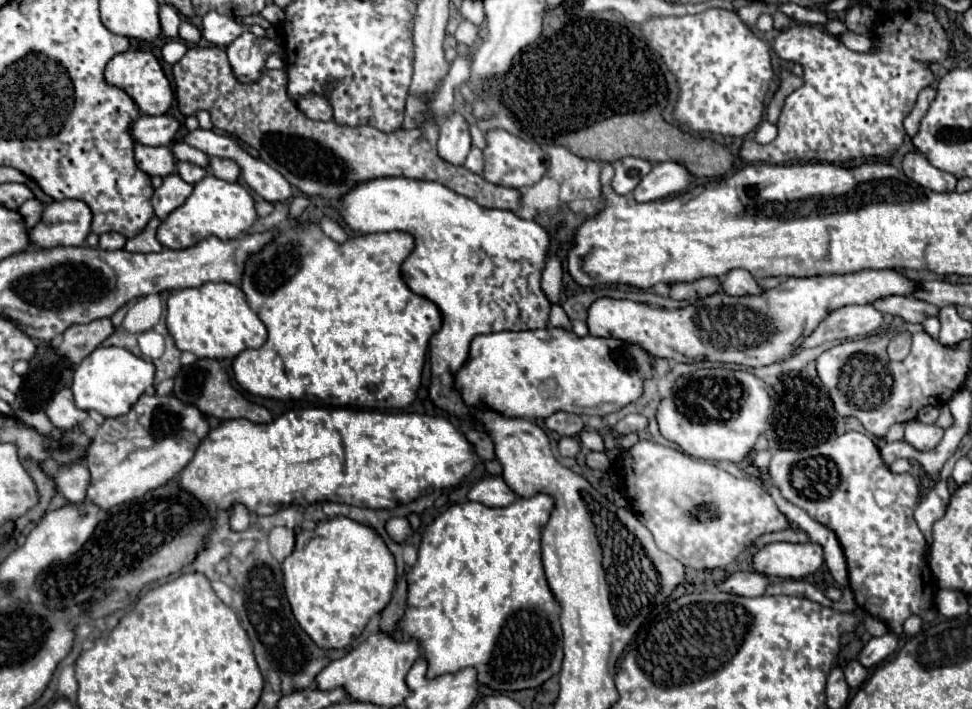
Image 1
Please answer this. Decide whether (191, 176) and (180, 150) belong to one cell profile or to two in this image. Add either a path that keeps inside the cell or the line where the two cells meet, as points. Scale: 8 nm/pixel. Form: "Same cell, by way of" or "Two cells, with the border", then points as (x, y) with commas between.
Two cells, with the border (176, 161), (190, 162), (191, 164), (201, 166), (201, 168), (206, 168), (209, 171)

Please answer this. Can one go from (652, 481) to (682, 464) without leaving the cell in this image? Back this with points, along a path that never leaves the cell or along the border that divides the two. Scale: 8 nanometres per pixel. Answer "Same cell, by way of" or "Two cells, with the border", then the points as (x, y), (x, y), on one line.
Same cell, by way of (667, 469)

